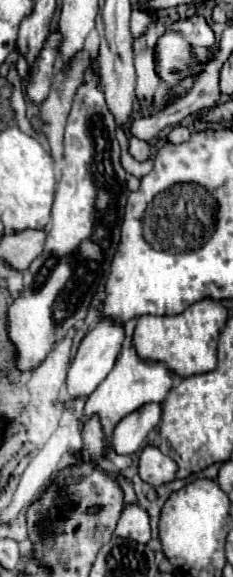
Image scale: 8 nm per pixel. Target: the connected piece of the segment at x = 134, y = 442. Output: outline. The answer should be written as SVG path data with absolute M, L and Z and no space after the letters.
M148 403L138 411L126 415L114 429L112 447L118 455L132 455L138 451L146 435L160 423L162 407L158 403Z

